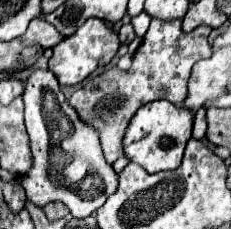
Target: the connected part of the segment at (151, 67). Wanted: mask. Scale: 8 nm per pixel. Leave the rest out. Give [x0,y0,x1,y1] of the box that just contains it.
[69,20,211,164]

